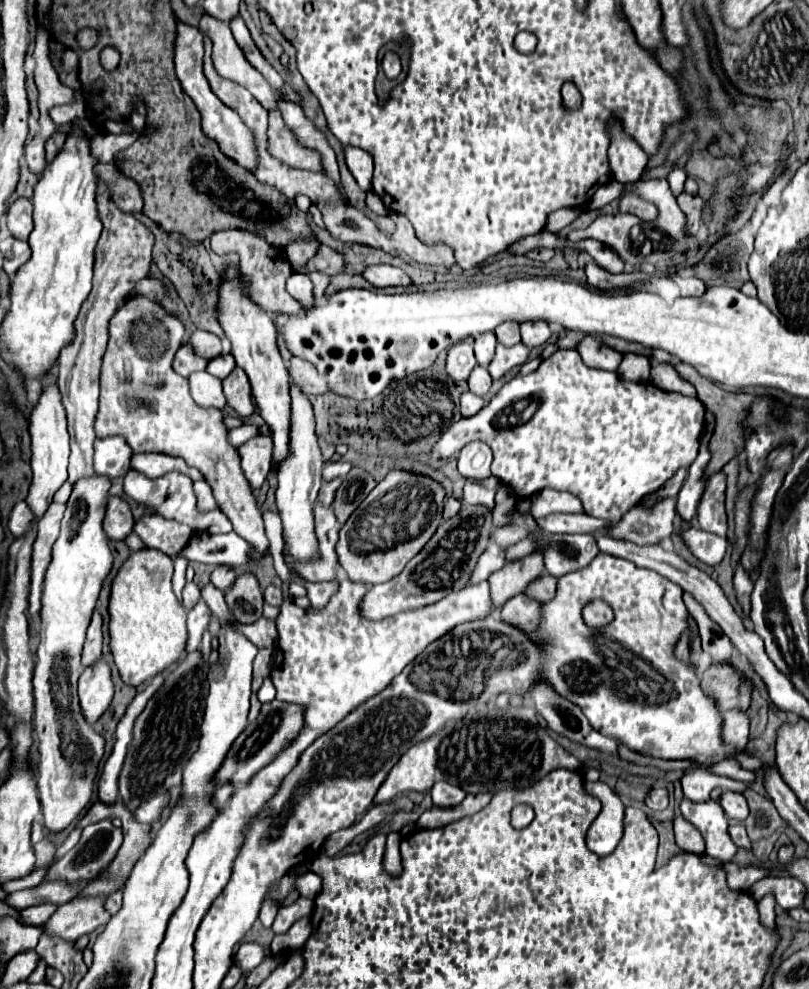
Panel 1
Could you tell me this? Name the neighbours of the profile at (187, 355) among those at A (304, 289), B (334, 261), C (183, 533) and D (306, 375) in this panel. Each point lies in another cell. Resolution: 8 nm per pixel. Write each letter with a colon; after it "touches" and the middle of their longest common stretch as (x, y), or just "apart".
A: apart
B: apart
C: apart
D: apart

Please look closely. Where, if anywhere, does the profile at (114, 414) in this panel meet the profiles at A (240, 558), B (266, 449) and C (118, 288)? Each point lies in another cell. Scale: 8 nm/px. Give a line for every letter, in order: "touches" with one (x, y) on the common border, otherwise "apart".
A: touches (245, 542)
B: touches (243, 470)
C: touches (101, 366)

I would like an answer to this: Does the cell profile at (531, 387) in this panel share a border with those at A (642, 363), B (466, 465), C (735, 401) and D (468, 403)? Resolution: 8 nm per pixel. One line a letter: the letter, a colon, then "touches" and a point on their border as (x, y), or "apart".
A: touches (629, 379)
B: touches (484, 443)
C: touches (701, 402)
D: touches (475, 413)

